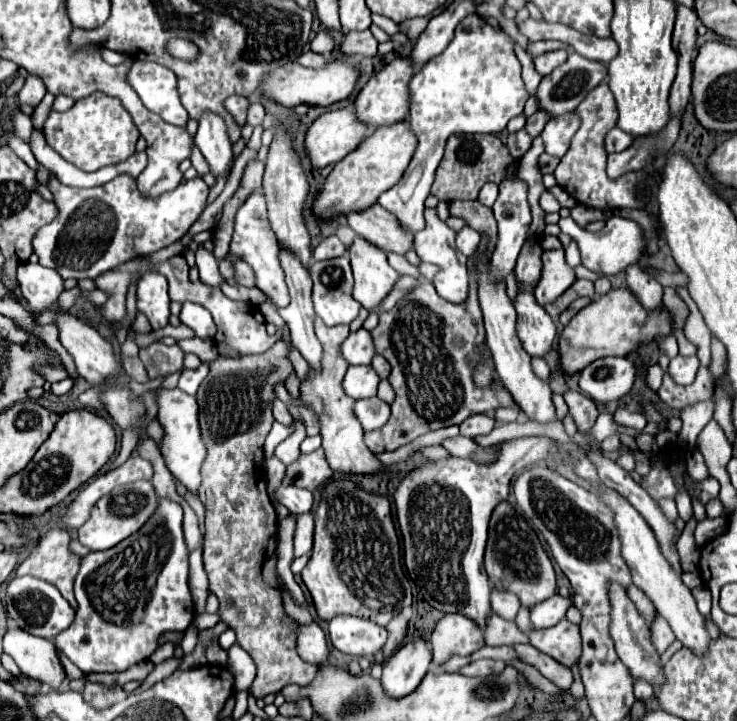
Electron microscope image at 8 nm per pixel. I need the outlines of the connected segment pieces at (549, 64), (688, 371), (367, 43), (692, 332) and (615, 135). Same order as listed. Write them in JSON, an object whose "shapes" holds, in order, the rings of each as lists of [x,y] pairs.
{"shapes":[[[[548,51],[548,53],[542,53],[542,55],[534,57],[536,71],[540,75],[548,75],[548,73],[552,73],[552,69],[556,69],[558,65],[562,65],[566,57],[568,57],[566,51]]],[[[676,355],[670,359],[670,377],[678,383],[678,385],[690,385],[694,381],[694,375],[698,371],[698,357],[684,357],[684,355]]],[[[366,29],[366,31],[350,31],[350,33],[344,35],[344,39],[340,43],[340,53],[344,53],[344,55],[358,53],[358,55],[374,57],[376,47],[378,47],[378,41],[370,33],[370,29]]],[[[680,287],[676,291],[681,299],[686,301],[688,309],[690,309],[690,317],[686,321],[686,327],[684,327],[686,339],[692,341],[694,345],[698,345],[698,351],[710,351],[712,335],[710,335],[710,329],[704,325],[702,313],[698,311],[698,307],[696,307],[696,303],[694,303],[694,299],[692,299],[686,287]]],[[[614,127],[606,137],[604,137],[604,149],[608,151],[608,153],[612,153],[612,151],[622,151],[624,147],[628,147],[632,143],[632,137],[628,135],[628,133],[624,133],[622,129],[618,129],[618,127]]]]}

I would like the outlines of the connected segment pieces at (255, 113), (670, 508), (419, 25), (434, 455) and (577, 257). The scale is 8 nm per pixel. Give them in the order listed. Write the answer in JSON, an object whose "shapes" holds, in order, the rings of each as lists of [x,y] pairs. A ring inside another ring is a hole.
{"shapes":[[[[252,103],[250,107],[248,107],[248,123],[252,125],[252,127],[256,127],[256,125],[260,125],[262,123],[262,119],[264,119],[264,105],[262,103]]],[[[662,499],[658,505],[660,505],[662,513],[664,513],[672,523],[676,523],[676,519],[678,519],[678,511],[676,511],[676,503],[674,503],[674,499]]],[[[432,15],[416,17],[416,19],[408,19],[408,21],[404,21],[404,23],[402,23],[402,31],[404,31],[404,33],[408,33],[408,37],[414,41],[414,39],[416,39],[424,29],[426,29],[426,25],[428,25],[430,17],[432,17]]],[[[441,445],[422,447],[419,449],[419,453],[422,454],[422,457],[430,458],[432,460],[446,459],[446,457],[450,457],[448,451]]],[[[572,240],[569,247],[565,249],[565,258],[571,267],[582,265],[581,255],[577,243]]]]}

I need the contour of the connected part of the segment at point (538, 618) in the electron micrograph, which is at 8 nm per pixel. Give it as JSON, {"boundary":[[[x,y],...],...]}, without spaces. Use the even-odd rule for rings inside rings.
{"boundary":[[[554,595],[550,599],[546,599],[544,603],[536,605],[530,611],[530,619],[534,629],[544,629],[544,627],[552,627],[558,621],[562,621],[566,617],[566,611],[572,607],[572,599],[570,597],[560,597]]]}

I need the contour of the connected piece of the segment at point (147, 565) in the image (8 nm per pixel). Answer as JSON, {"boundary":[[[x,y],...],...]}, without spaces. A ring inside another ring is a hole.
{"boundary":[[[160,499],[160,505],[156,509],[156,513],[148,519],[148,523],[136,531],[132,537],[124,539],[122,543],[118,543],[116,547],[112,549],[106,549],[106,551],[94,551],[90,555],[86,555],[82,559],[82,567],[80,567],[80,573],[74,581],[74,593],[76,593],[76,601],[78,601],[78,609],[76,609],[76,619],[74,623],[64,631],[60,633],[60,637],[56,637],[54,645],[56,649],[66,655],[80,671],[84,673],[120,673],[120,671],[126,671],[130,669],[132,665],[140,663],[140,661],[146,661],[158,647],[158,637],[164,633],[164,631],[184,631],[188,625],[190,625],[190,619],[194,615],[194,605],[192,605],[192,597],[190,597],[190,589],[188,589],[188,551],[186,551],[186,543],[184,543],[184,535],[182,535],[182,507],[170,499]]]}

